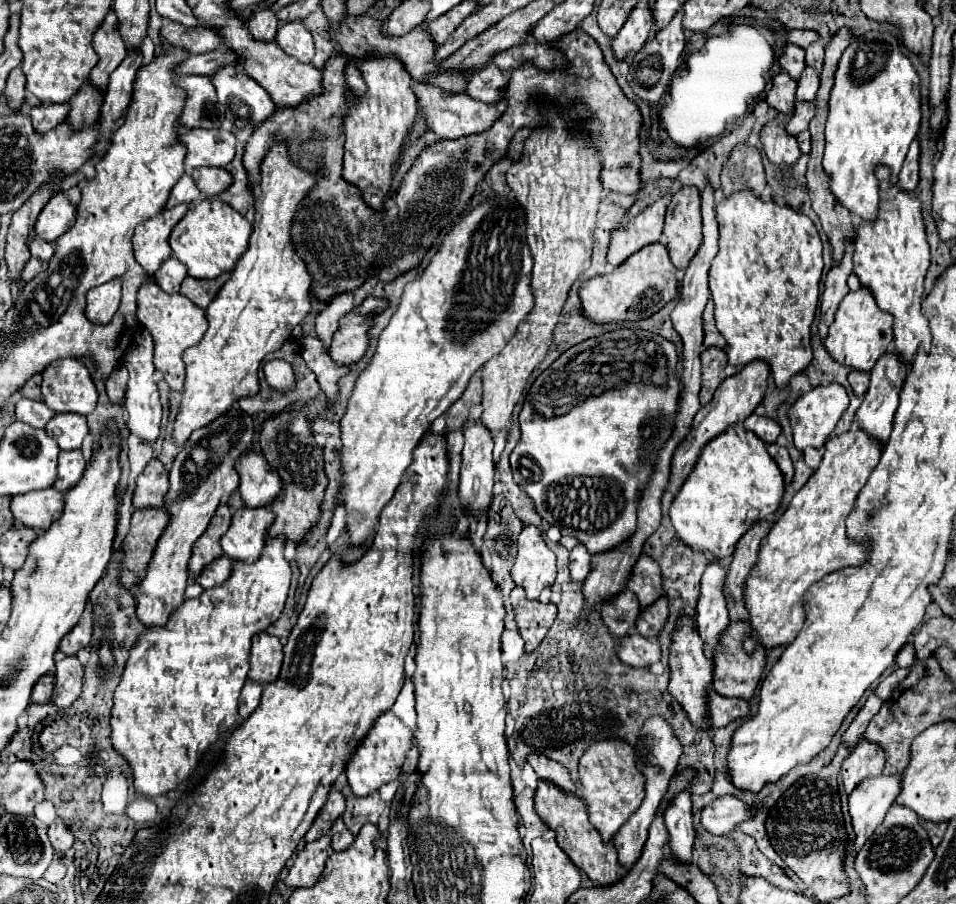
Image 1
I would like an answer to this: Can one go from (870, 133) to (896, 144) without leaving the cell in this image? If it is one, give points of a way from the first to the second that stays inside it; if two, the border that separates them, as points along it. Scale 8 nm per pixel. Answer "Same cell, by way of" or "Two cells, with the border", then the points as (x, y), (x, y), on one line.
Same cell, by way of (879, 142)

